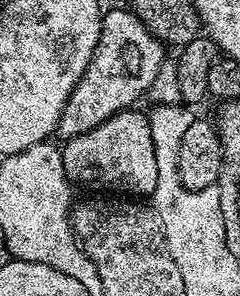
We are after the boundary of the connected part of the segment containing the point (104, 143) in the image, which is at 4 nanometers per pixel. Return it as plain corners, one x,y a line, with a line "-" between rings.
125,110
106,118
102,126
86,130
76,138
63,141
60,153
66,170
66,178
76,186
84,188
109,188
109,193
123,194
128,198
151,197
154,186
158,186
158,162
154,158
154,138
150,134
147,115
142,111

